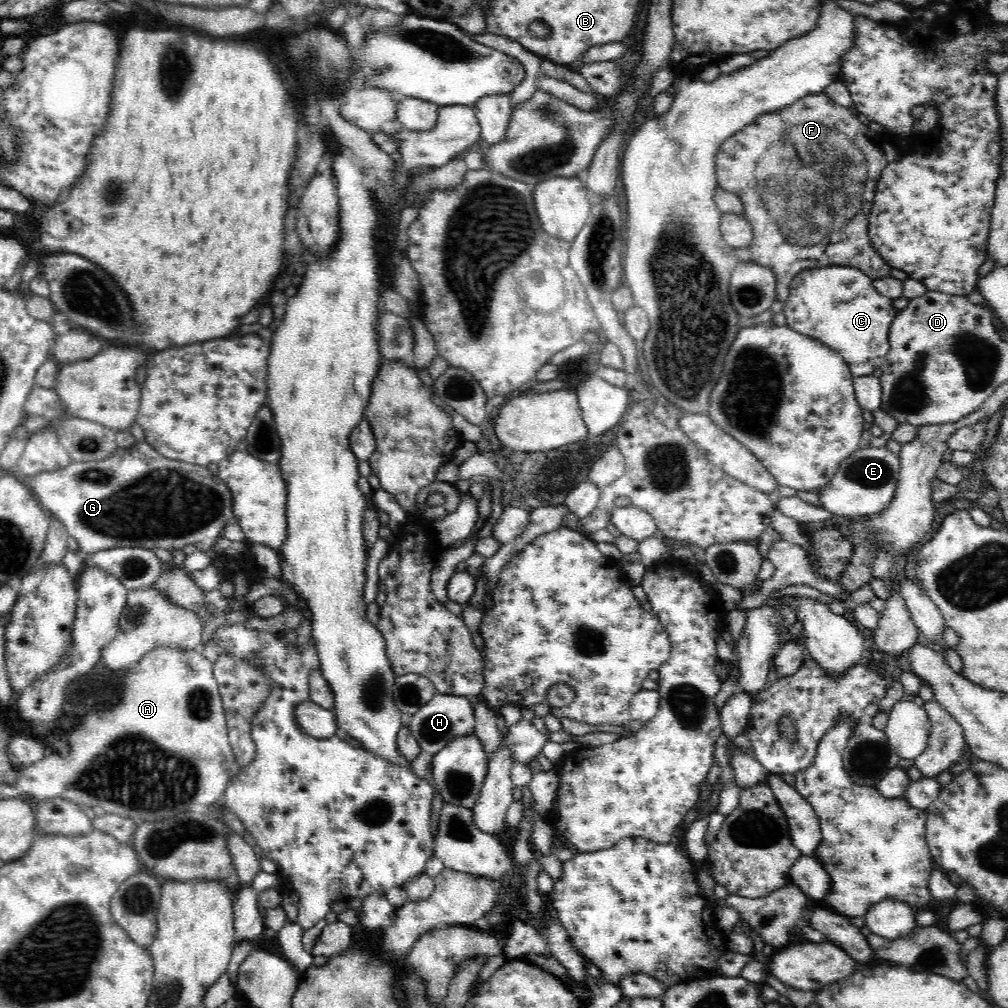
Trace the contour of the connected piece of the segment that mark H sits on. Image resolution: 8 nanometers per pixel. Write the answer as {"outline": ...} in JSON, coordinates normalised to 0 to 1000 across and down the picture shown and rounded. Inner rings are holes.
{"outline":[[[431,688],[413,708],[409,710],[406,723],[414,732],[418,744],[429,749],[444,740],[450,732],[470,727],[472,718],[468,692],[454,689]]]}

